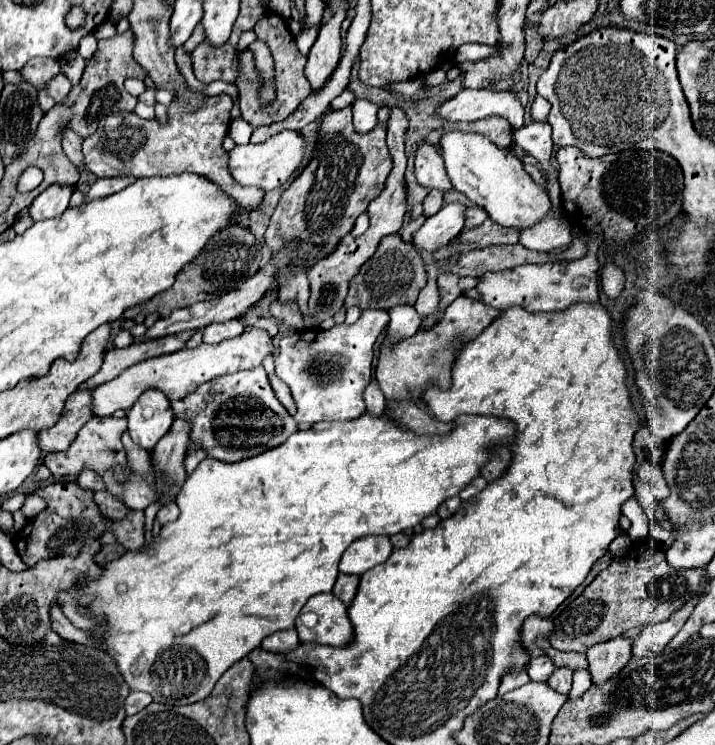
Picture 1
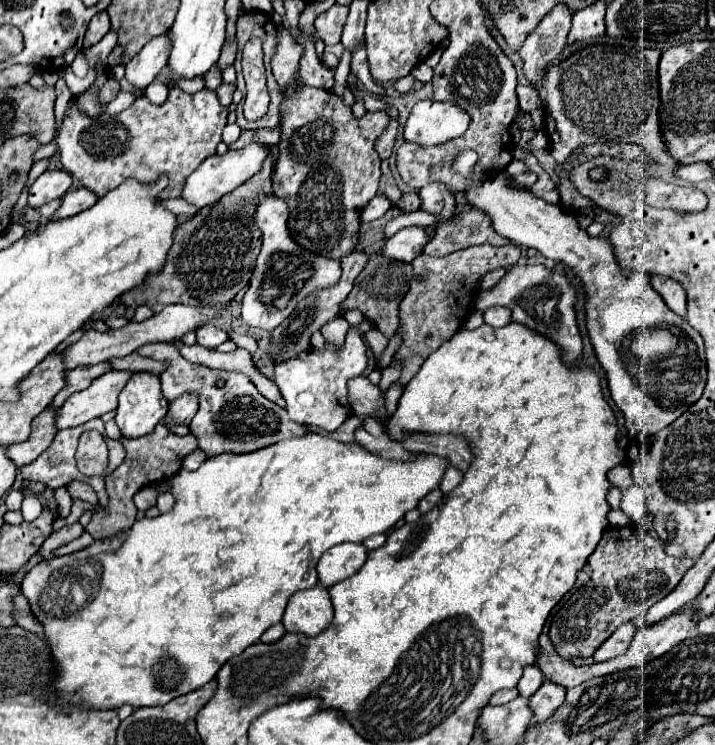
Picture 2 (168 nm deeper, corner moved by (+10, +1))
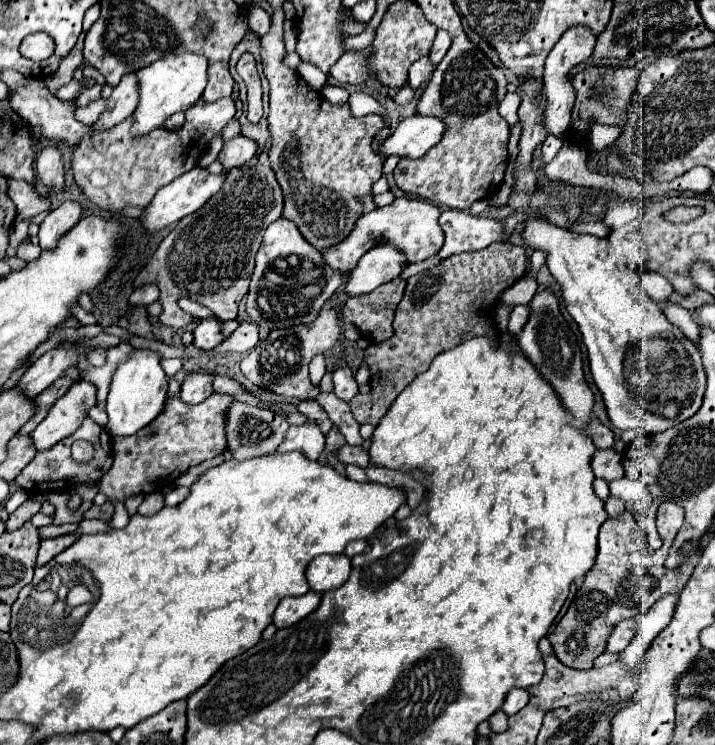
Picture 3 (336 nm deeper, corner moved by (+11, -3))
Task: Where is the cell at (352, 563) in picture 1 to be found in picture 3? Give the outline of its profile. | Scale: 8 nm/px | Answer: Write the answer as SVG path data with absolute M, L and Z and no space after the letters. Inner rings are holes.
M321 554L307 566L307 582L313 592L327 592L345 584L351 572L351 558L345 554Z

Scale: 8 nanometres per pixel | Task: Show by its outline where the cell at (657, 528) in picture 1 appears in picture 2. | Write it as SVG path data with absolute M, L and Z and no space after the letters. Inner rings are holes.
M632 486L628 490L622 490L622 512L632 518L632 522L642 524L646 516L646 500L640 486Z

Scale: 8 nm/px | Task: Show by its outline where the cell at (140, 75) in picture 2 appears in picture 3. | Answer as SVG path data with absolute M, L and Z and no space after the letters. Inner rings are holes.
M125 74L115 86L113 94L107 98L107 110L93 124L95 130L109 130L133 114L137 106L137 80L133 80L133 76L135 74Z

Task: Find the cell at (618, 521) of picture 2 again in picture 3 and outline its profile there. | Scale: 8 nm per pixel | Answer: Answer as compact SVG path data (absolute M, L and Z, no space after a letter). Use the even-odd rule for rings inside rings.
M609 496L609 498L605 500L605 508L607 508L607 514L609 514L609 516L619 516L619 514L625 510L625 504L623 504L623 500L619 500L619 498L615 498L615 496Z

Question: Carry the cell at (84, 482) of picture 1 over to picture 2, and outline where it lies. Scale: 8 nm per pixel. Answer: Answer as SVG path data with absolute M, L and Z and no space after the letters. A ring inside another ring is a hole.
M72 482L72 484L68 484L66 488L68 488L68 492L70 492L72 498L80 498L80 500L86 500L86 502L90 502L90 504L96 504L96 502L98 502L96 492L92 490L92 486L88 486L88 484L84 484L84 482Z

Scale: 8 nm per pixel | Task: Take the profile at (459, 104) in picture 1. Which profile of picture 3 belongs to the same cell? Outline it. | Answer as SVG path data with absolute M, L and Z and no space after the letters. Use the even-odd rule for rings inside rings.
M409 116L399 122L395 132L379 144L379 154L399 156L399 158L421 158L429 148L433 148L443 136L445 124L433 116Z

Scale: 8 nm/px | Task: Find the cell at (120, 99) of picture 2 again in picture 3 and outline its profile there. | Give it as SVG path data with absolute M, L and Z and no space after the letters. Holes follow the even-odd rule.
M93 100L89 106L77 108L77 118L79 118L83 124L91 124L91 122L97 120L97 116L101 114L101 108L105 108L105 100Z

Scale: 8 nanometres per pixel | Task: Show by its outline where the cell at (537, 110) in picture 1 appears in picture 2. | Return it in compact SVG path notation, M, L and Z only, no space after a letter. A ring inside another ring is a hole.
M530 84L518 86L516 94L518 94L519 107L524 112L534 112L534 110L540 108L540 96L538 96L538 92Z

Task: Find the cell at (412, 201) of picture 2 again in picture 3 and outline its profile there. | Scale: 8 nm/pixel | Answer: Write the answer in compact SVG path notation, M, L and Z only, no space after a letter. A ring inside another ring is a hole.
M397 198L393 204L383 206L383 208L375 208L367 214L363 214L355 228L349 232L349 236L339 242L337 246L331 248L323 248L323 260L327 262L327 266L331 266L333 270L339 270L343 274L349 274L359 258L369 252L371 248L379 246L379 244L391 244L395 246L399 252L403 252L407 256L407 262L421 262L427 260L429 256L435 256L443 246L443 230L439 226L439 214L441 210L421 198Z

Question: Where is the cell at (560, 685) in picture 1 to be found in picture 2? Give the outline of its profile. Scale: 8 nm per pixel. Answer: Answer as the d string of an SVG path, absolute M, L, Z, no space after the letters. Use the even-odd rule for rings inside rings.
M544 680L542 686L530 696L530 706L534 708L534 720L532 724L538 724L546 720L566 698L566 690L550 680Z

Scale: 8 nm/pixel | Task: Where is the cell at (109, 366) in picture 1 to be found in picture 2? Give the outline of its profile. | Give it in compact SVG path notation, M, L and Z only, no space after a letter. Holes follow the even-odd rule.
M100 362L100 364L94 364L94 366L80 366L80 368L68 370L66 386L54 396L50 408L60 408L66 402L68 396L72 396L74 392L80 392L82 388L88 388L92 384L92 380L96 380L98 376L102 376L110 370L112 370L110 362Z

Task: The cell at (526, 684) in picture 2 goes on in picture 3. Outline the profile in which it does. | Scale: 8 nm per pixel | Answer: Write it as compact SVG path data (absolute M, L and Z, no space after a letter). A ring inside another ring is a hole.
M519 688L519 690L513 690L513 692L507 694L505 704L501 706L501 710L503 710L507 716L513 716L513 714L517 714L527 702L529 702L529 694L527 694L527 690Z

